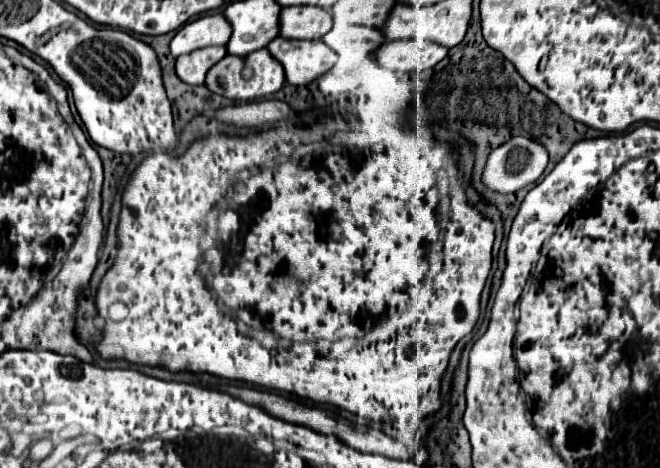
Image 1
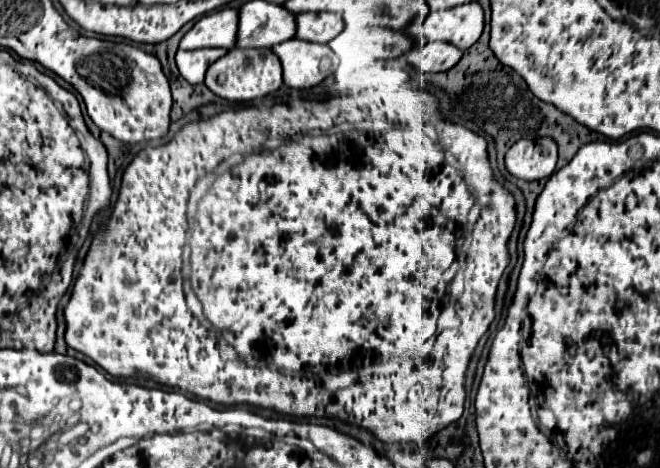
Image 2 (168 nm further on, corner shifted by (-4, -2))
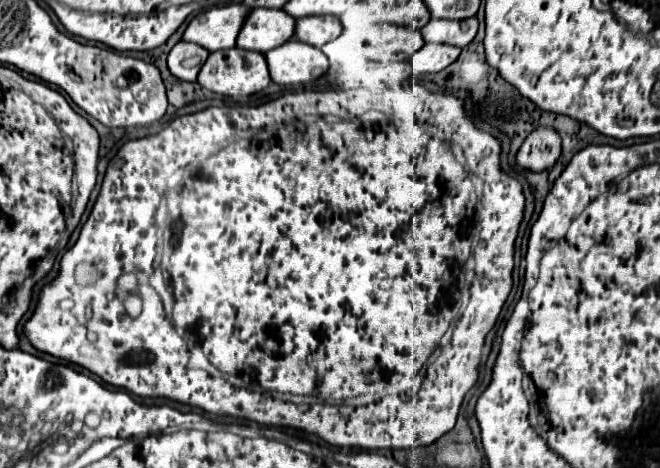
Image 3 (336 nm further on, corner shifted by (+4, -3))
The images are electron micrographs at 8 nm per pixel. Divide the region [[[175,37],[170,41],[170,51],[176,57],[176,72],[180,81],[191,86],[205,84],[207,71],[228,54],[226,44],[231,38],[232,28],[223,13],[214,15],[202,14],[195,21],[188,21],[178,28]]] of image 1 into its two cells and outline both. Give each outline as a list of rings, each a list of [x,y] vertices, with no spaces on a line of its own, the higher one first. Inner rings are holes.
[[[223,13],[202,14],[195,21],[188,21],[178,28],[170,41],[173,57],[186,55],[203,47],[226,46],[231,38],[232,28]]]
[[[226,46],[203,47],[176,58],[176,72],[180,81],[191,86],[205,84],[207,71],[227,55]]]

